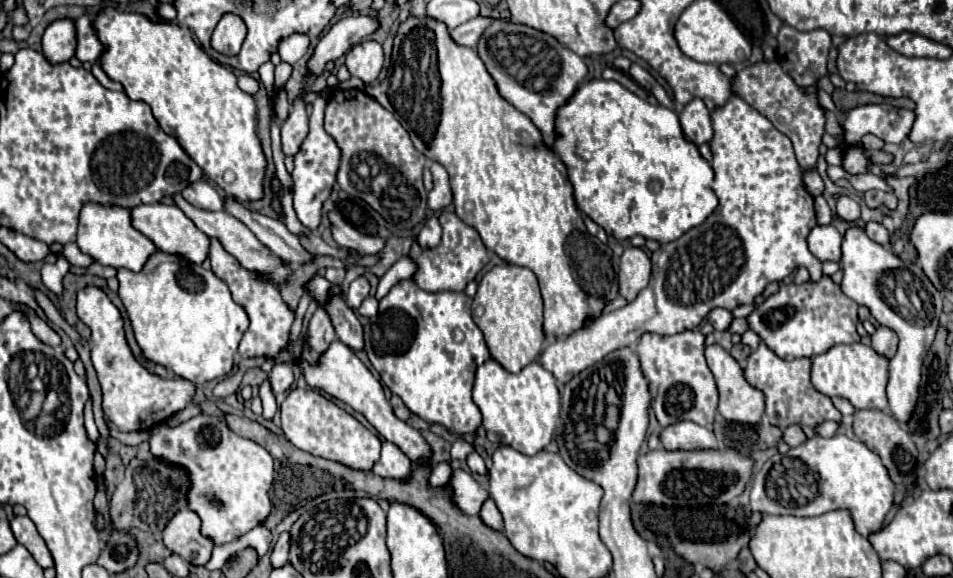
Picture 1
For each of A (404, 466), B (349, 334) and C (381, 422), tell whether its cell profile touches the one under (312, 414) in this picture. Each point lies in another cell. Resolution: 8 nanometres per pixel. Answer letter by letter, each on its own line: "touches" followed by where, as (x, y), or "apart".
A: touches (378, 456)
B: apart
C: touches (320, 391)

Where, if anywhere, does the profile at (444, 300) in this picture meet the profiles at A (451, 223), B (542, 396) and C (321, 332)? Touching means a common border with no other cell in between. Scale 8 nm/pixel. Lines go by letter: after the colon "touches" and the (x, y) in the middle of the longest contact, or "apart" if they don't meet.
A: touches (433, 292)
B: touches (473, 392)
C: apart

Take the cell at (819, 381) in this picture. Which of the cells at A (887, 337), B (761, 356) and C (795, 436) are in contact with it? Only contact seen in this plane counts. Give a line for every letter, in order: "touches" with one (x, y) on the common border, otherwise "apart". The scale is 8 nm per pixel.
A: touches (878, 352)
B: touches (813, 384)
C: apart

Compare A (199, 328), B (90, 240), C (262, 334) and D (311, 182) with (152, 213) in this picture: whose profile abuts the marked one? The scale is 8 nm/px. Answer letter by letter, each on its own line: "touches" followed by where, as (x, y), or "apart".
A: touches (180, 256)
B: touches (141, 232)
C: touches (208, 250)
D: apart

